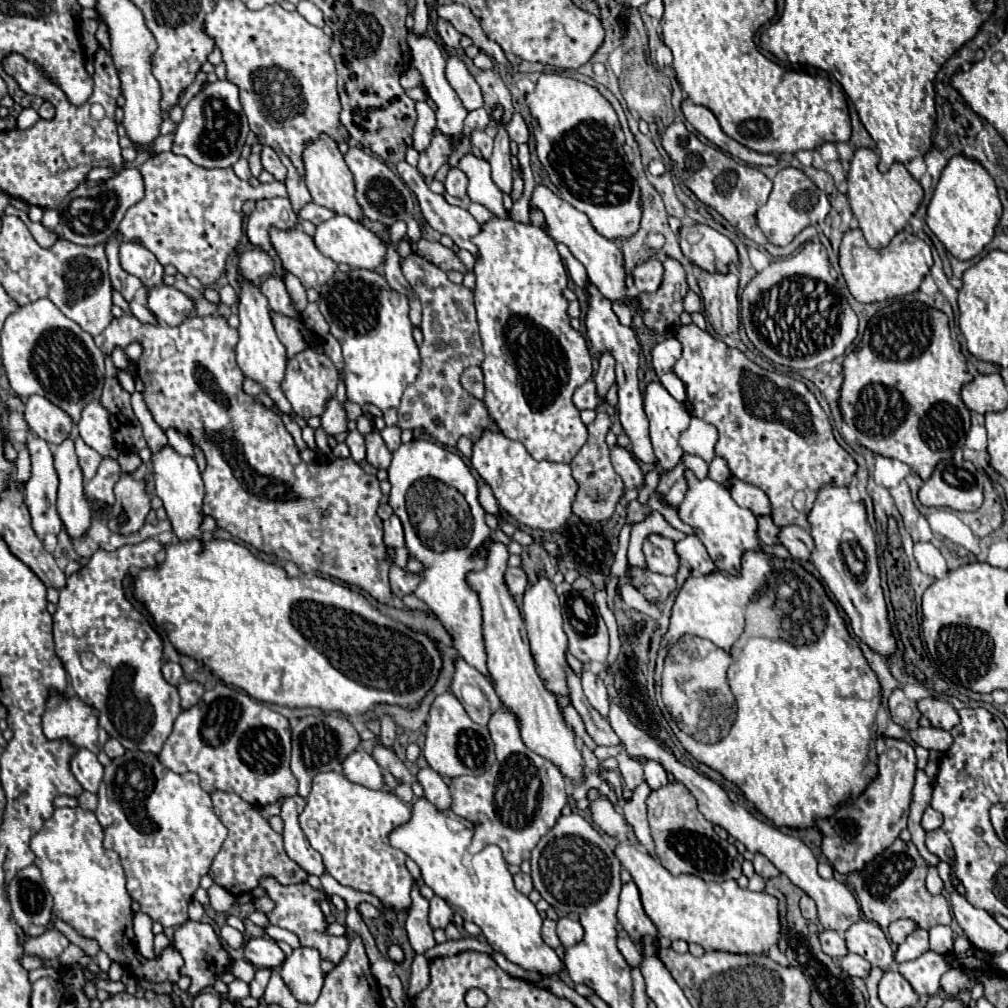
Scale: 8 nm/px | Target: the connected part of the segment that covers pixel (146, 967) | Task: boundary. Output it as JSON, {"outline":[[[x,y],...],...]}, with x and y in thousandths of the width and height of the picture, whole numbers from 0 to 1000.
{"outline":[[[171,936],[151,951],[141,949],[141,971],[145,973],[171,973],[175,975],[179,971],[179,959],[183,957],[183,951],[171,943]]]}

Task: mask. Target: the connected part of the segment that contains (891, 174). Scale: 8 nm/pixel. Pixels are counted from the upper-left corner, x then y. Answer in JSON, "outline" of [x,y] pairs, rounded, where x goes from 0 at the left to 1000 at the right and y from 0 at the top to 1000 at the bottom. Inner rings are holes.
{"outline":[[[851,148],[841,170],[841,199],[859,241],[865,247],[875,247],[903,221],[915,199],[915,186],[895,162],[887,162],[881,172],[873,172],[871,154],[865,148]]]}

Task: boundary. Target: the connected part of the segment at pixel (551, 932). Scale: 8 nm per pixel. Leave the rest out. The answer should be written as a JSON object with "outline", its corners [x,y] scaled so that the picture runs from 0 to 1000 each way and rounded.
{"outline":[[[542,910],[542,912],[540,912],[538,932],[540,932],[540,936],[542,936],[542,938],[546,938],[546,939],[550,939],[550,941],[556,938],[556,932],[554,932],[554,928],[552,928],[552,914],[550,914],[550,912],[546,912],[546,910]]]}

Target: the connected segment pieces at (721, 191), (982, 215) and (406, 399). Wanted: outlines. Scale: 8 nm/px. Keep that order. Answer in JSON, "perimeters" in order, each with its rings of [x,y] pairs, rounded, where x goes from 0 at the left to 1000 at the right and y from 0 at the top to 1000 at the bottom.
{"perimeters":[[[[677,120],[667,122],[661,132],[657,134],[657,146],[661,148],[663,156],[669,160],[671,168],[673,168],[673,178],[702,205],[710,207],[726,225],[732,225],[742,237],[750,239],[752,243],[756,243],[766,255],[782,255],[784,251],[788,251],[798,239],[802,239],[806,233],[810,233],[808,225],[802,225],[800,229],[796,229],[784,243],[780,245],[770,245],[766,243],[760,233],[756,231],[756,227],[750,221],[750,209],[754,203],[760,201],[764,189],[766,189],[766,180],[752,168],[746,164],[736,164],[732,160],[728,160],[726,156],[722,156],[720,152],[716,152],[712,146],[696,142],[688,132],[685,132],[681,128],[681,124]]],[[[954,154],[940,160],[935,176],[929,184],[925,199],[919,211],[919,223],[937,241],[937,245],[950,257],[960,259],[976,249],[976,245],[986,237],[986,227],[994,213],[994,201],[990,197],[990,188],[980,174],[980,170]]],[[[417,253],[403,255],[399,261],[399,271],[419,301],[417,326],[421,340],[417,344],[417,370],[413,378],[401,388],[399,400],[395,404],[395,422],[399,426],[421,424],[442,443],[450,443],[458,432],[472,438],[480,426],[494,428],[480,400],[464,392],[456,382],[458,368],[466,362],[476,362],[480,356],[468,289],[464,289],[460,283],[450,283],[438,267],[419,257]]]]}

